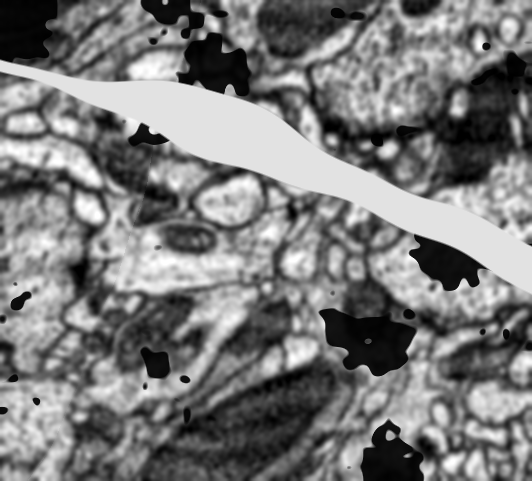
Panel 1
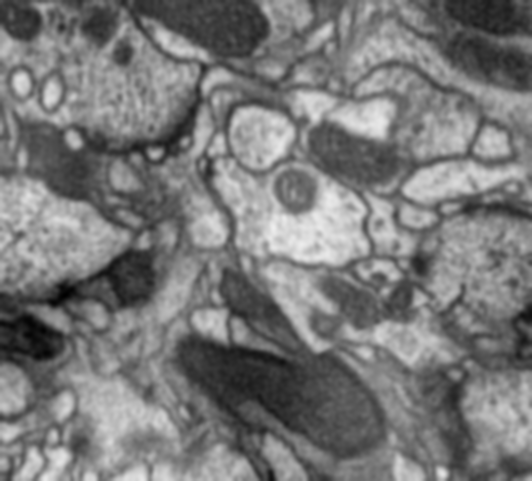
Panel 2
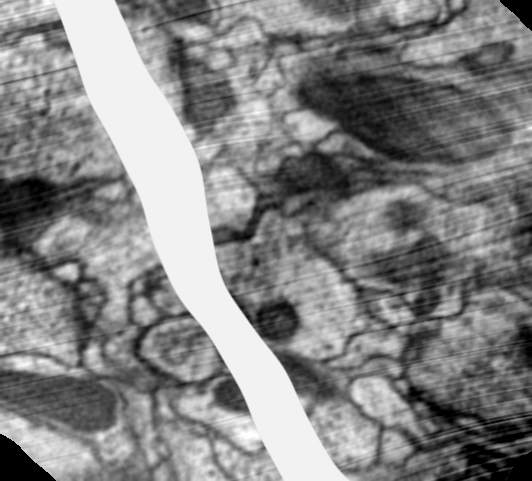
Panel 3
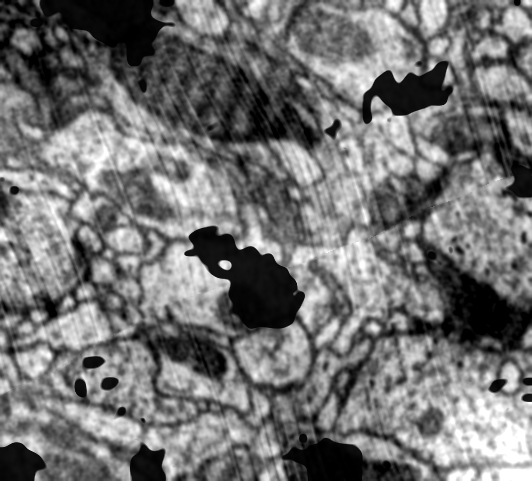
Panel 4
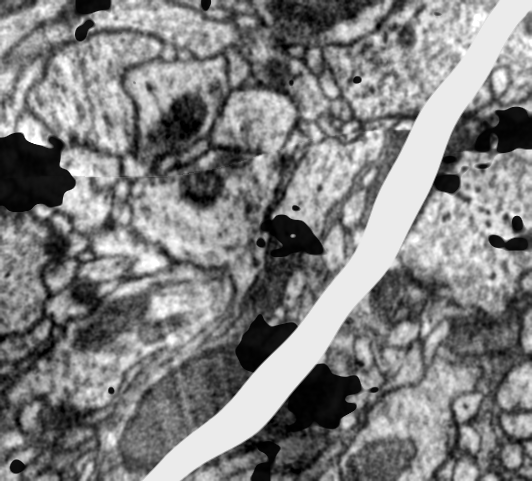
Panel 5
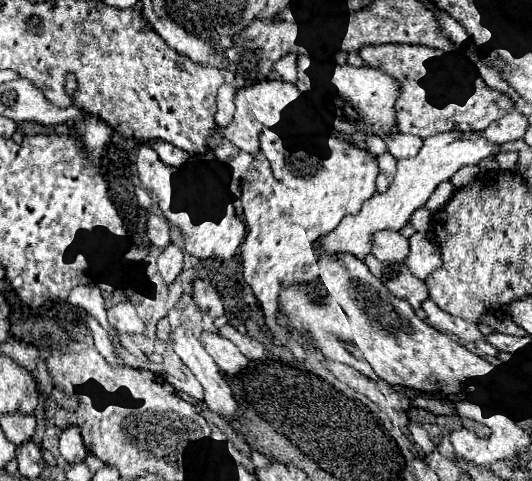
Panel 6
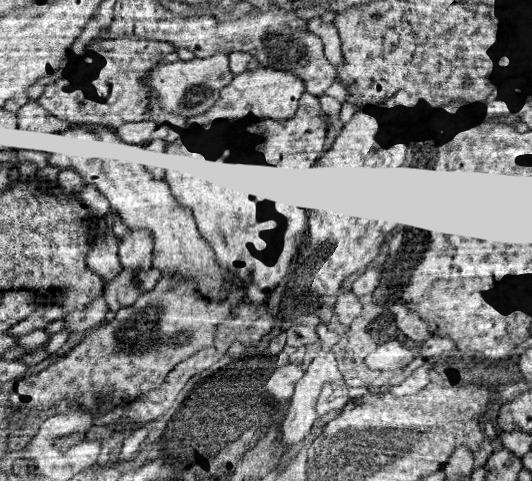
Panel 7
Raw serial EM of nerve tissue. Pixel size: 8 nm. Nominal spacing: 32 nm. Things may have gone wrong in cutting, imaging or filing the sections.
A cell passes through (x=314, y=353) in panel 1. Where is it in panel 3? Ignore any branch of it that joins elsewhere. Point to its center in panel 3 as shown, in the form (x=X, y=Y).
(x=304, y=128)

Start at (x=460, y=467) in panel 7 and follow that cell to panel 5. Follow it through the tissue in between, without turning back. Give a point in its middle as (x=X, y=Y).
(x=467, y=440)

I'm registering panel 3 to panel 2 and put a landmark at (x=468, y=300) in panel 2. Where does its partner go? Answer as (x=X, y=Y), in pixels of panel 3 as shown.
(x=474, y=306)

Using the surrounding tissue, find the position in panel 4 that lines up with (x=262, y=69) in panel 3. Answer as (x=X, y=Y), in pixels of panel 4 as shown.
(x=364, y=147)

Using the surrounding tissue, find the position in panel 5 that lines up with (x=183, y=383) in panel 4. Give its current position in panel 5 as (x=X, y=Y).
(x=154, y=84)

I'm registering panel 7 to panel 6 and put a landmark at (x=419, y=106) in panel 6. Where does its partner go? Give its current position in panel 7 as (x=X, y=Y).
(x=122, y=97)

